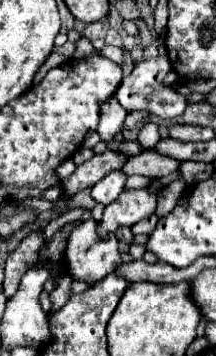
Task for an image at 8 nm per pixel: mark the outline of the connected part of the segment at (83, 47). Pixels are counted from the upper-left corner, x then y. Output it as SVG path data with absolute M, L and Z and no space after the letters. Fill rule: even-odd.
M81 36L81 40L77 42L77 50L73 52L73 60L79 60L79 58L87 58L87 56L93 56L97 50L93 48L93 44L91 44L91 40L89 38L85 38L85 36Z

